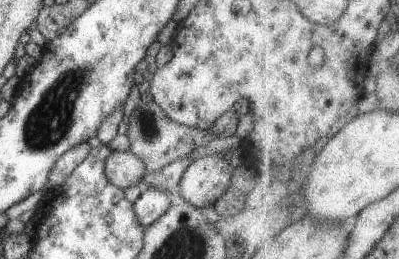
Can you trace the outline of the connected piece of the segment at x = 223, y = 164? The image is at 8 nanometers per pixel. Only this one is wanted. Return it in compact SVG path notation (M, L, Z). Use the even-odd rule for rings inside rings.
M211 151L186 168L178 185L179 195L200 210L214 205L227 192L231 172L232 164L225 160L221 151Z

